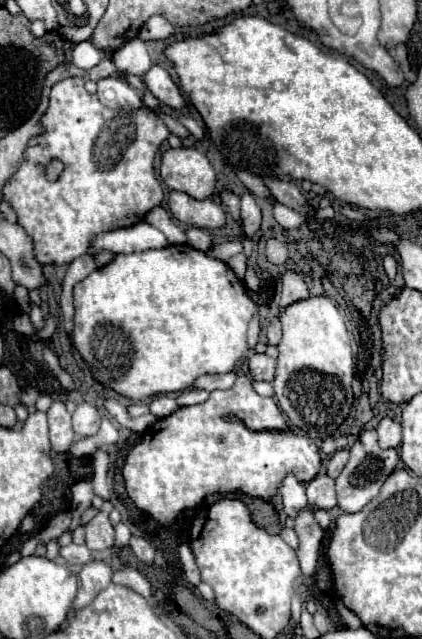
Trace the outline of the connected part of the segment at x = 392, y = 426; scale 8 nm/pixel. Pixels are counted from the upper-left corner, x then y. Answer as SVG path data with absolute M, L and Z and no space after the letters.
M382 418L378 428L378 442L382 448L398 448L402 440L402 426L394 418Z

